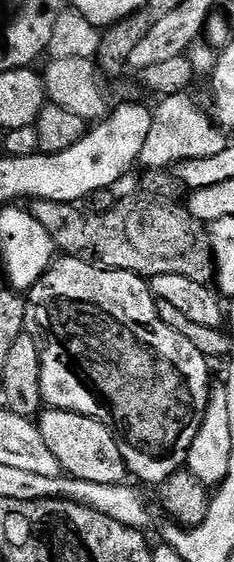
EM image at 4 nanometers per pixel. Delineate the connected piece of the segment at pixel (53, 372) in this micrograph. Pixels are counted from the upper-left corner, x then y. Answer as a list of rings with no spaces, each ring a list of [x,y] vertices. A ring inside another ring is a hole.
[[[64,255],[57,258],[44,276],[26,292],[26,321],[24,322],[25,332],[38,345],[42,365],[44,403],[48,407],[82,413],[109,427],[118,439],[118,449],[122,449],[122,457],[126,461],[129,472],[133,476],[137,475],[142,482],[153,483],[153,485],[167,483],[174,472],[181,470],[187,464],[189,455],[193,454],[198,429],[208,408],[208,395],[214,386],[214,380],[208,376],[209,360],[205,359],[202,353],[198,353],[196,346],[186,341],[182,333],[174,333],[174,329],[170,329],[170,325],[166,325],[166,321],[158,317],[156,301],[157,298],[153,295],[149,280],[145,276],[136,275],[133,271],[109,271],[107,267],[98,267],[95,263],[87,263],[76,259],[73,255]]]

